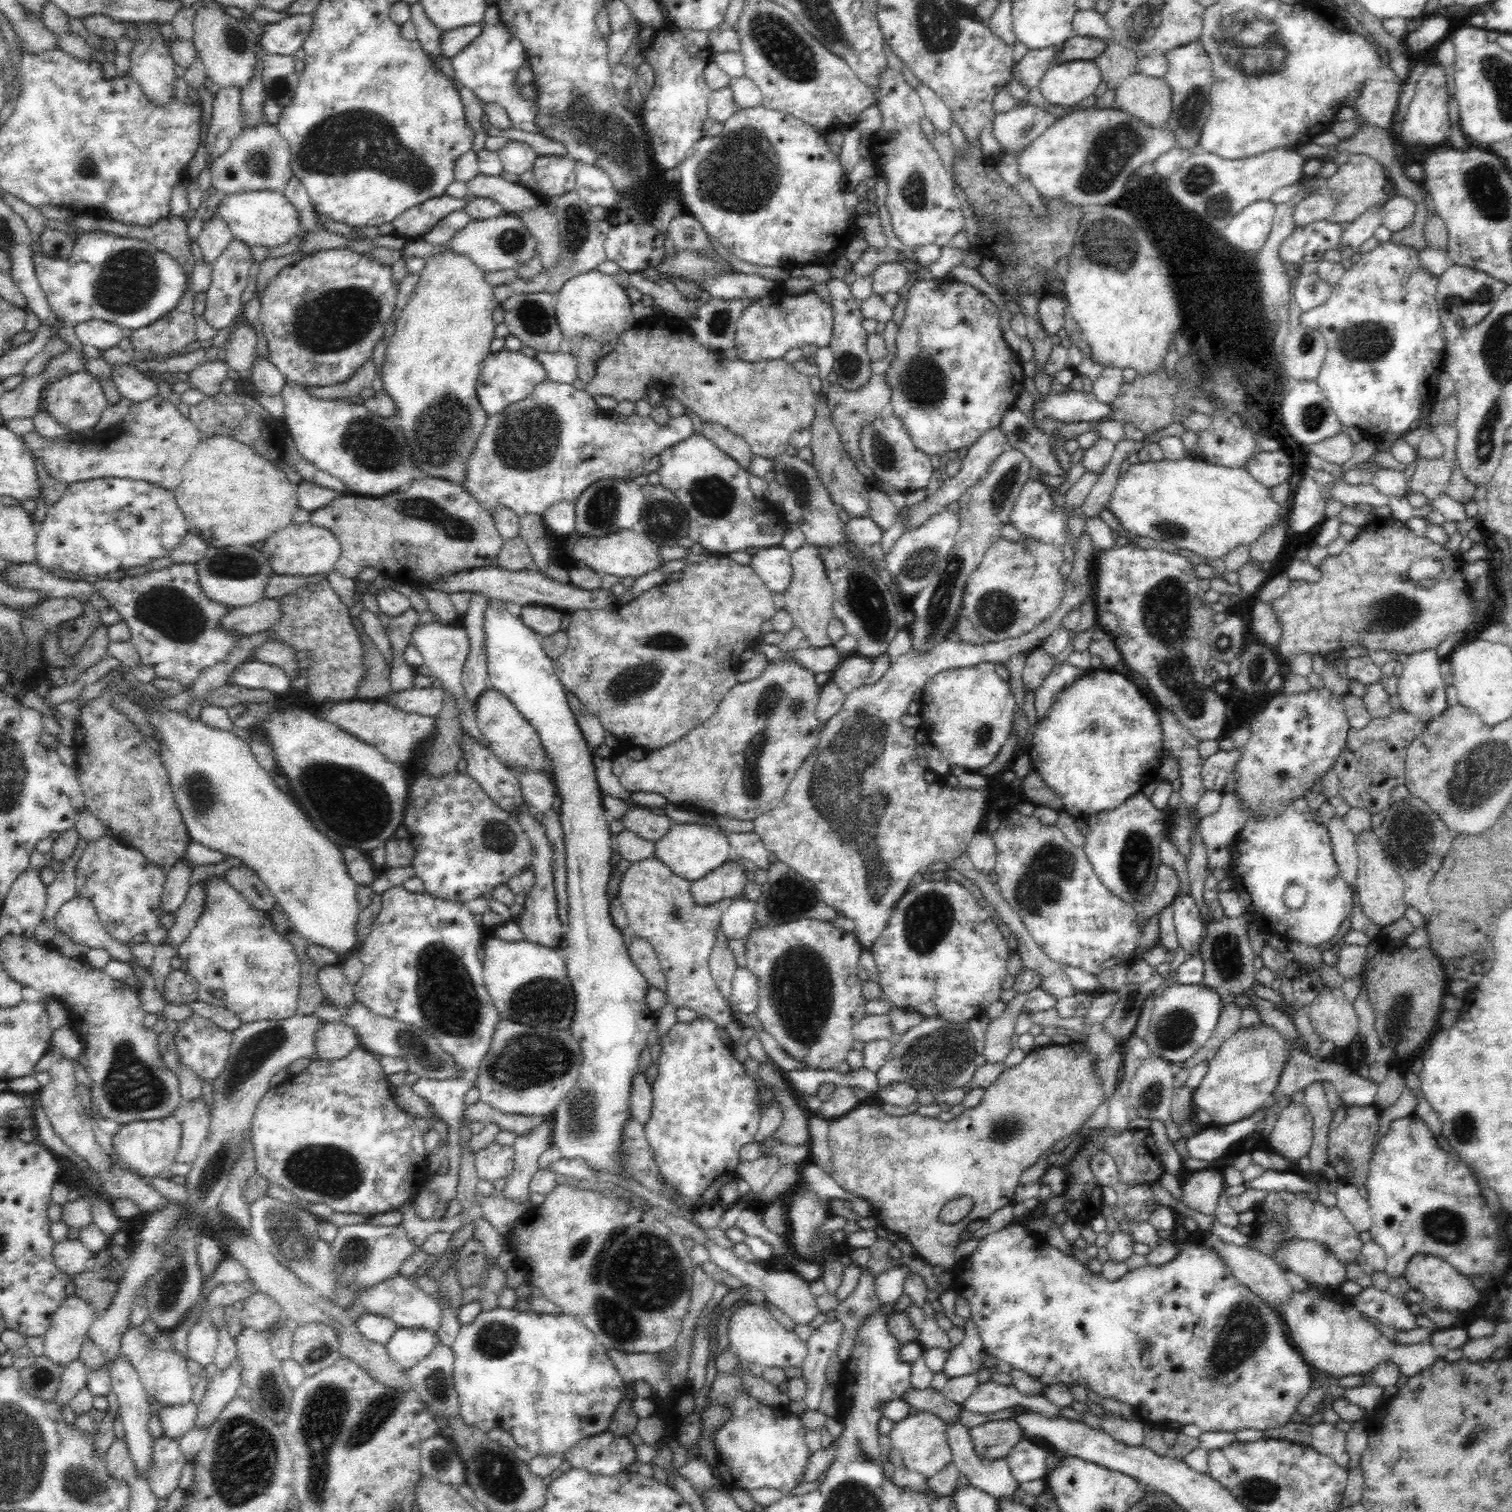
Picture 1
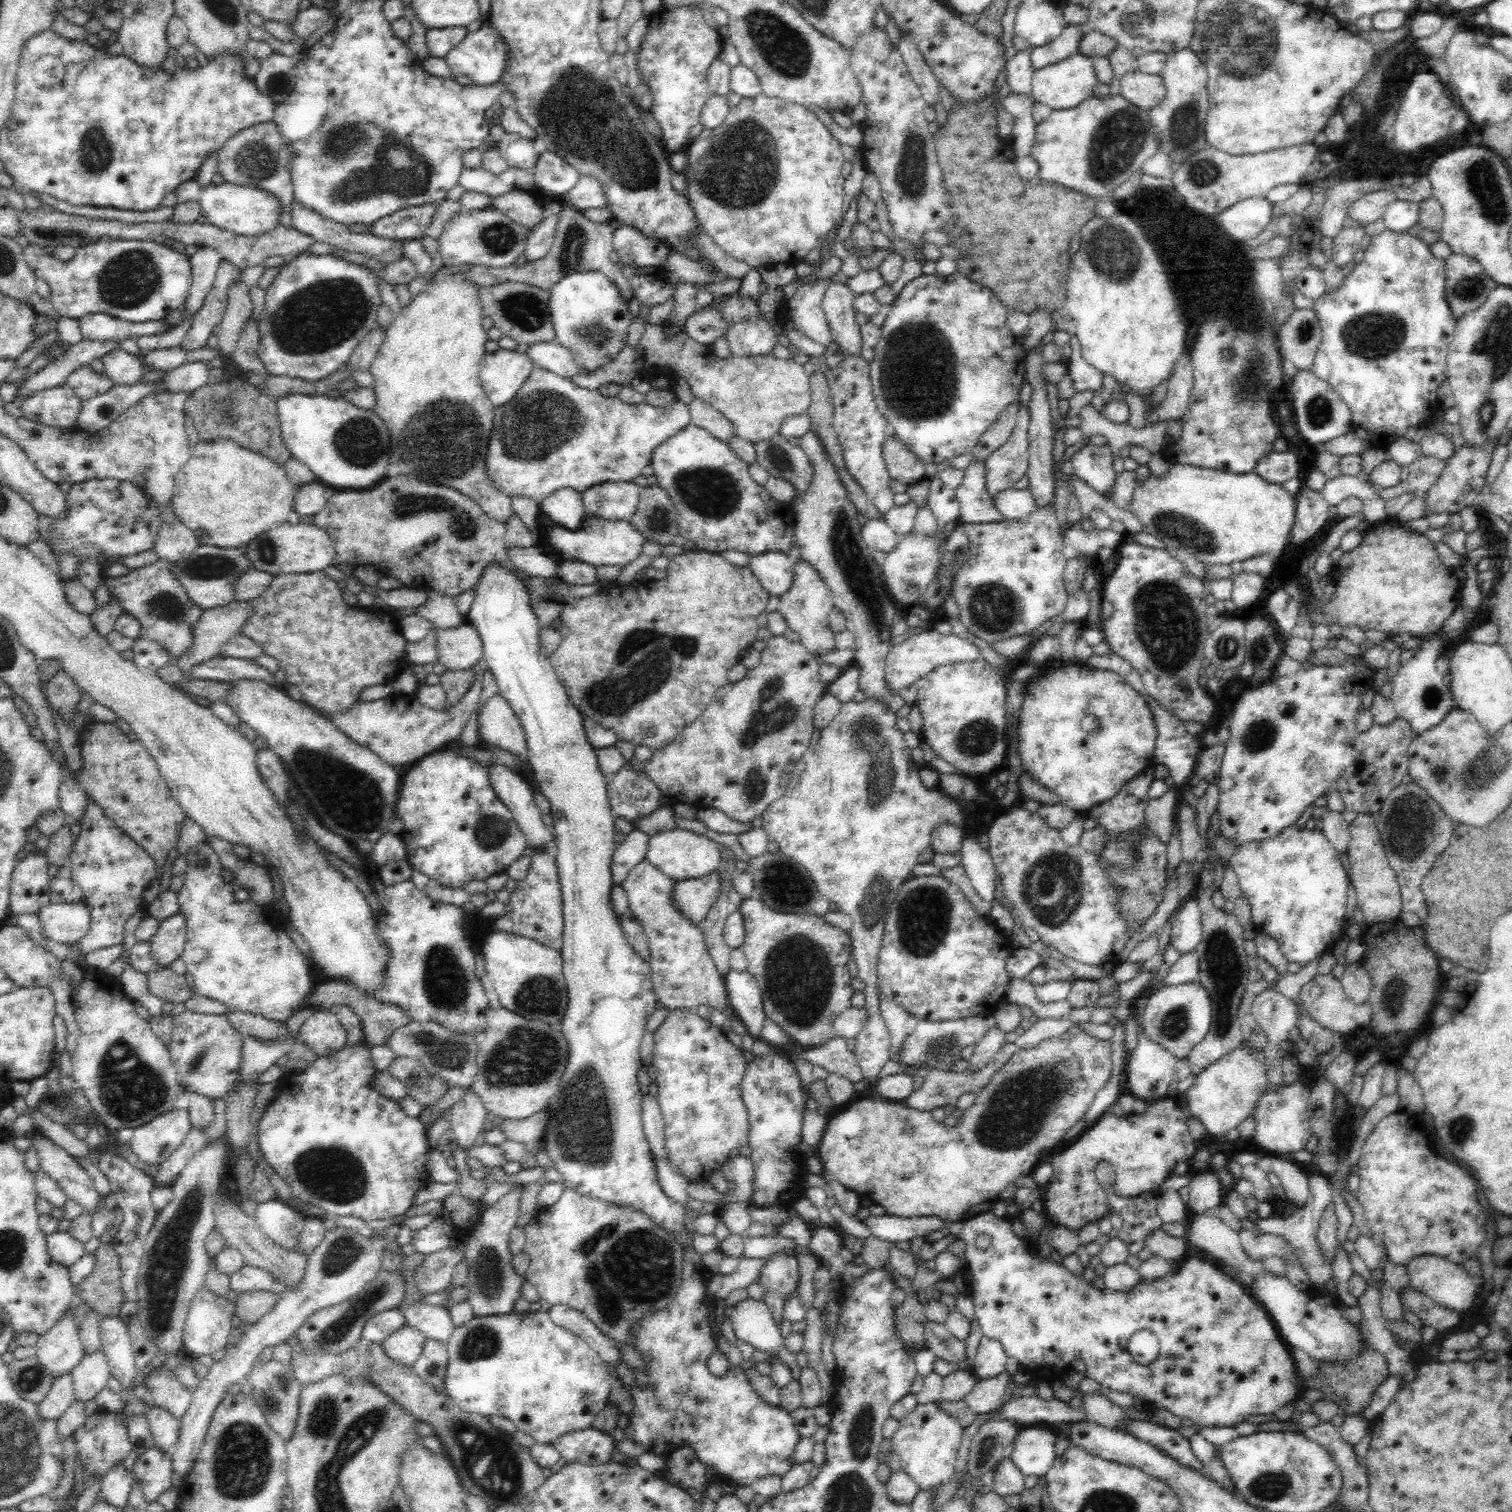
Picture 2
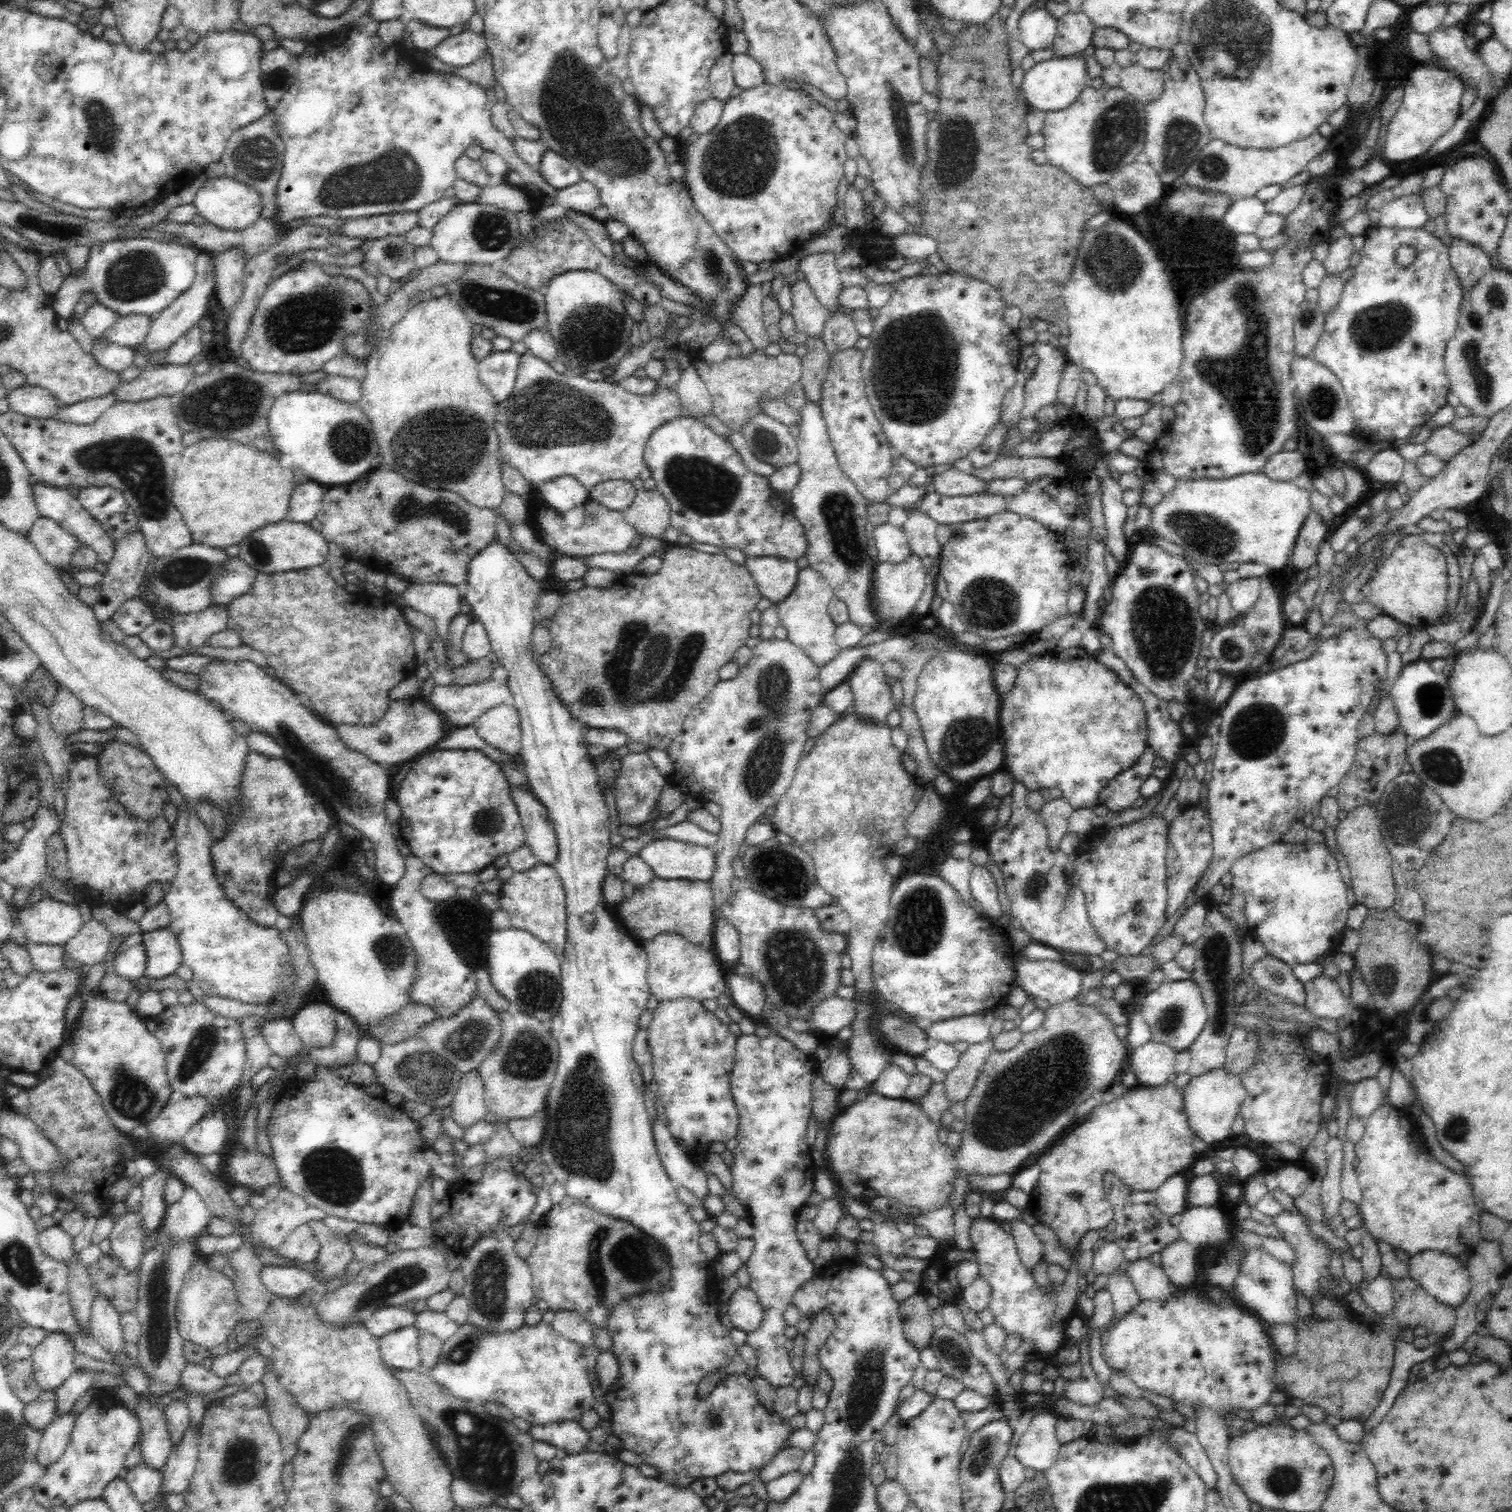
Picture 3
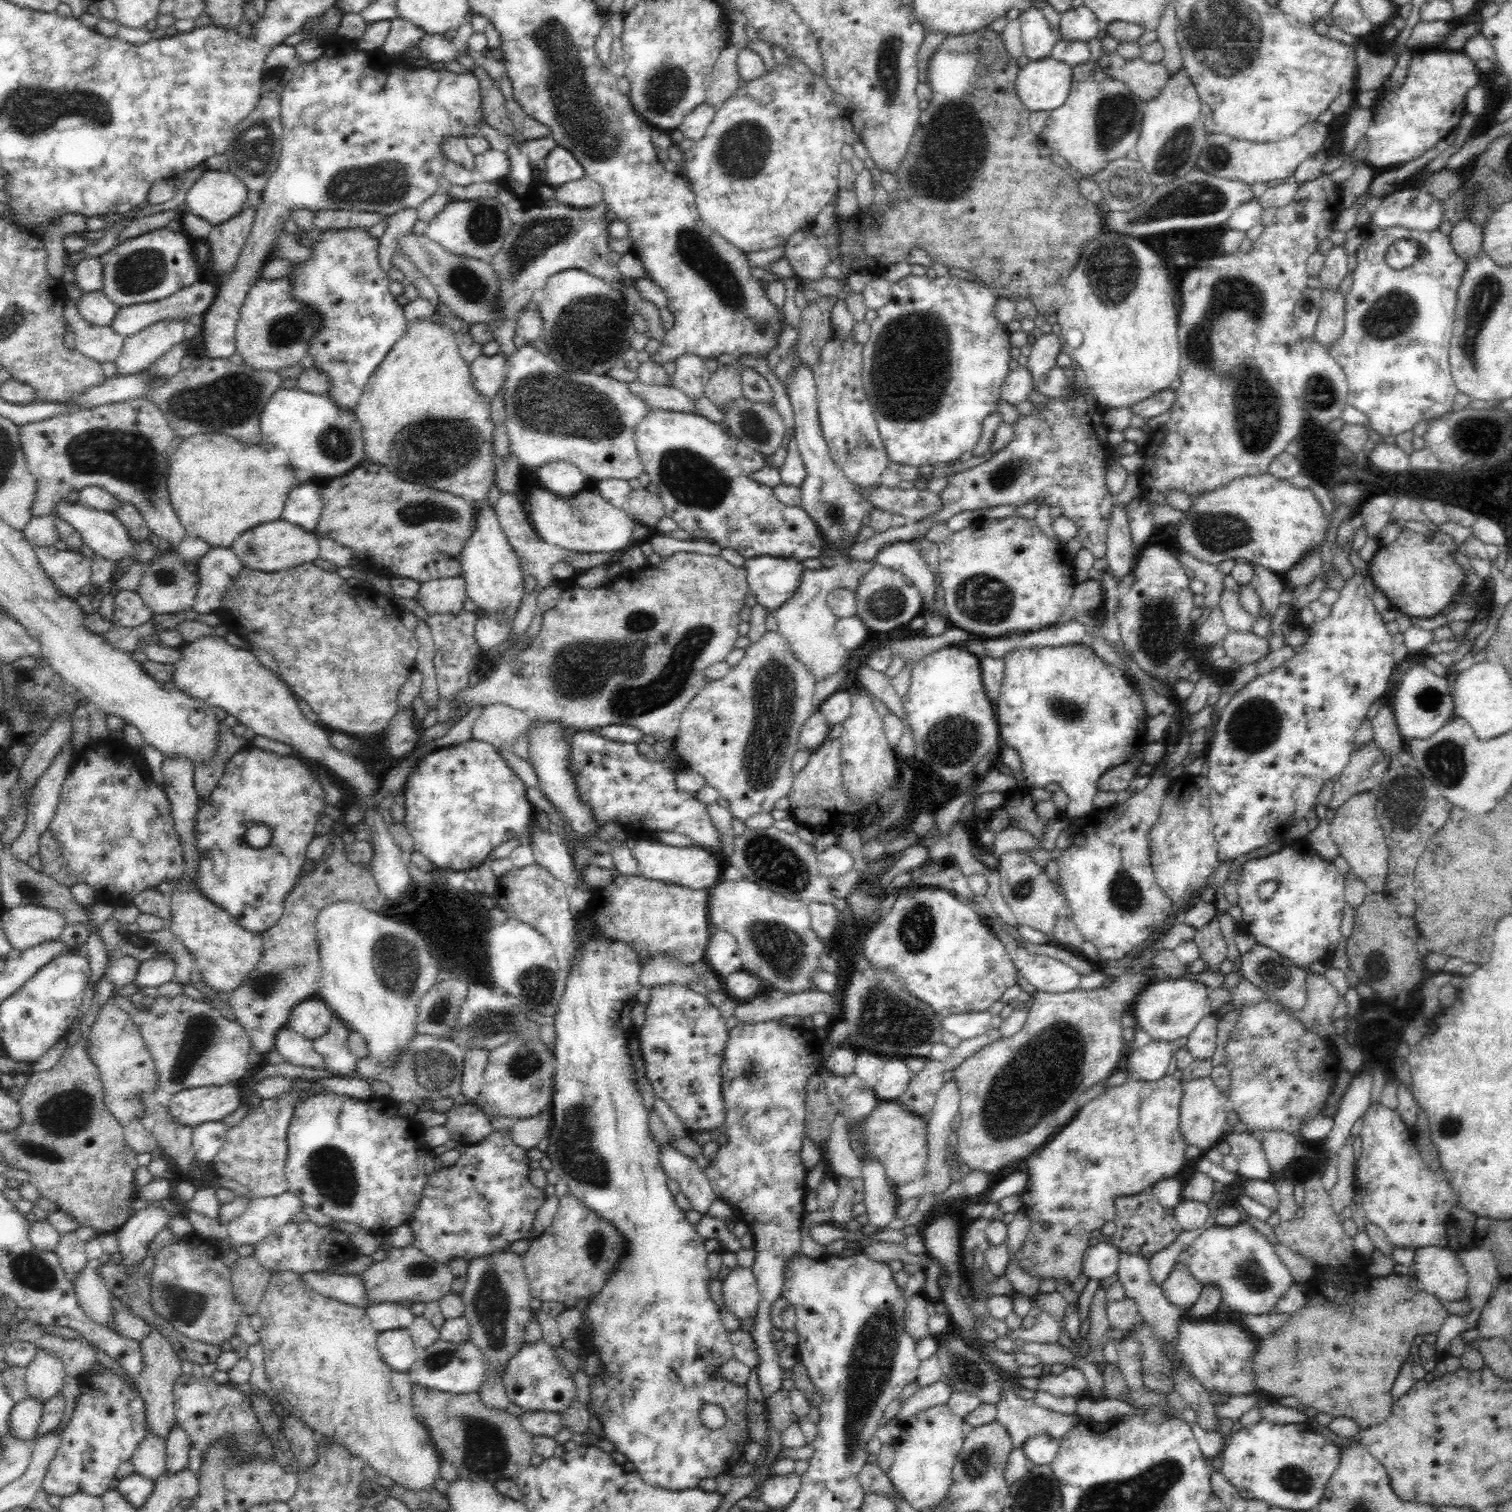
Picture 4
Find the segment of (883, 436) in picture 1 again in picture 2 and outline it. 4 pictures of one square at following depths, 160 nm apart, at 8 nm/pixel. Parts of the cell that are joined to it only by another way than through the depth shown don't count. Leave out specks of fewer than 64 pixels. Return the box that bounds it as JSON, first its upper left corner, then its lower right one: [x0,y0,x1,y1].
[882,431,925,484]

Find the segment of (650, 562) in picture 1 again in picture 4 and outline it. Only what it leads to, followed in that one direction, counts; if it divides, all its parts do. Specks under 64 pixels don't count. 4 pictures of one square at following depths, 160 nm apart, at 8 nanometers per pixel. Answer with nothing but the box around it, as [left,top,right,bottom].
[522,486,635,553]

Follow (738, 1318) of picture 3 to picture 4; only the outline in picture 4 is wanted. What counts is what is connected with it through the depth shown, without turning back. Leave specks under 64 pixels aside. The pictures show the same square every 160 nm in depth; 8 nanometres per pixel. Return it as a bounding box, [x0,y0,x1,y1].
[722,1265,761,1320]

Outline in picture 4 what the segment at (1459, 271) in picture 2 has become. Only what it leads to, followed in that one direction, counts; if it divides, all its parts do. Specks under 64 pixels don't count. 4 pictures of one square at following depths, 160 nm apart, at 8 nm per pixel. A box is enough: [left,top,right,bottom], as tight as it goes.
[1449,219,1483,262]

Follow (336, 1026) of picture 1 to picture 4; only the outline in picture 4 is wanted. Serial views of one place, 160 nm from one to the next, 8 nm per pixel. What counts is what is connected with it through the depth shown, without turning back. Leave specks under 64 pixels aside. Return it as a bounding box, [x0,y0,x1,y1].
[286,998,335,1040]

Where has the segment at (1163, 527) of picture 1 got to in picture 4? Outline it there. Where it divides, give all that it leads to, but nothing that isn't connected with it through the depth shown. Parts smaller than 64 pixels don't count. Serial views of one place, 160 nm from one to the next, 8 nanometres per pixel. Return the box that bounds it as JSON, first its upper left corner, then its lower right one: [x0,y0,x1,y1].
[1175,472,1329,573]

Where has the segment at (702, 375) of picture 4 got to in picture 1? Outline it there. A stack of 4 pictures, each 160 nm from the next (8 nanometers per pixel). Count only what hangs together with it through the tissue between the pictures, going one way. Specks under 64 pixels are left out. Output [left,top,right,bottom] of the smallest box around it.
[702,422,753,470]

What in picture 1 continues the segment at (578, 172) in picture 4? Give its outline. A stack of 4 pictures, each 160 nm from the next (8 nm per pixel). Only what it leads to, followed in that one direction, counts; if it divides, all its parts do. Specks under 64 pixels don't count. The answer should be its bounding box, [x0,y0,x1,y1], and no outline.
[533,156,575,201]

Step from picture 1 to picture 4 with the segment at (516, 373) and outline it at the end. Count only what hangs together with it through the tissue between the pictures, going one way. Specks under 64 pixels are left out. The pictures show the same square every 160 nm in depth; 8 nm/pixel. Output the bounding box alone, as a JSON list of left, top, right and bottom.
[470,354,509,398]

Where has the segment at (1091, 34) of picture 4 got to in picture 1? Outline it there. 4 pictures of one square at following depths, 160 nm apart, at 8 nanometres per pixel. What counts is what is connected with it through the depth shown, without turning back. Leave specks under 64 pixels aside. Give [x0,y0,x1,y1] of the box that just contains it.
[1013,46,1059,88]

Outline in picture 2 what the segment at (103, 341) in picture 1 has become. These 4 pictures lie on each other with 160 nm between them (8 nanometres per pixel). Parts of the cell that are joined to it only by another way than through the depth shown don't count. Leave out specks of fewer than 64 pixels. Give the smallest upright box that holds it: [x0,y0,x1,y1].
[79,312,172,340]

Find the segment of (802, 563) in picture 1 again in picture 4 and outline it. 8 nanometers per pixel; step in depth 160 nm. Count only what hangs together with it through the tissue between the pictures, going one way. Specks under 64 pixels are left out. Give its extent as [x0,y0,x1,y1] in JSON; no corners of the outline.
[770,559,875,679]

